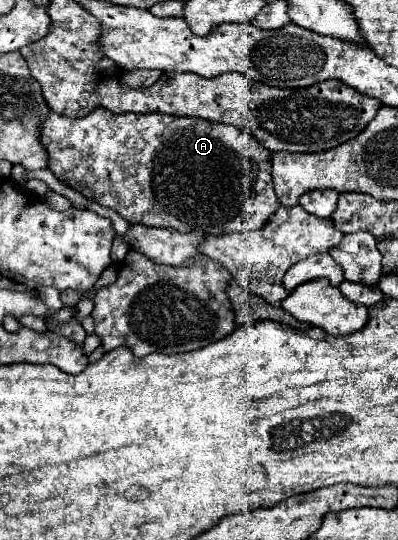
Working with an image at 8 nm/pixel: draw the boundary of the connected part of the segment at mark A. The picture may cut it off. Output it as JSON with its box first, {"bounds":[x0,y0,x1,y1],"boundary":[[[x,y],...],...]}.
{"bounds":[40,108,280,236],"boundary":[[[96,108],[84,118],[68,118],[48,112],[40,124],[40,142],[48,152],[48,170],[54,172],[62,184],[78,190],[100,206],[116,210],[130,224],[174,228],[182,234],[202,232],[206,236],[222,236],[260,230],[280,208],[270,174],[272,152],[236,126],[158,112],[114,116],[106,108]]]}

